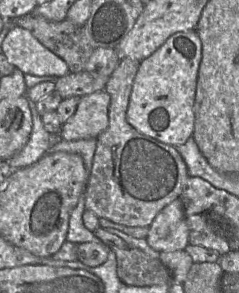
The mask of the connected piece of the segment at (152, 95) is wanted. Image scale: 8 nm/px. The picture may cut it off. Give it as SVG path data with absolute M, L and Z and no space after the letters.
M196 29L172 34L139 64L126 113L128 123L138 132L162 143L184 144L194 132L194 104L201 60L202 42Z

